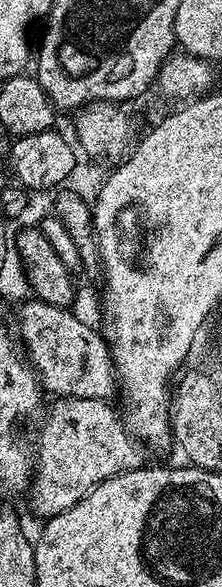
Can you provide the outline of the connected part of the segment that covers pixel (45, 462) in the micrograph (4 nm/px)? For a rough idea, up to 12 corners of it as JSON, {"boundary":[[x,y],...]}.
{"boundary":[[53,400],[30,473],[40,519],[145,464],[107,400]]}

